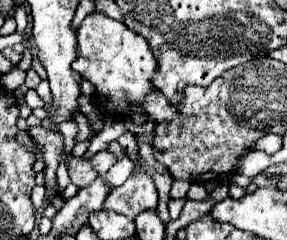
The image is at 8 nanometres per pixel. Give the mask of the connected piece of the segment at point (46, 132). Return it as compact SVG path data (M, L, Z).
M30 127L30 135L34 141L42 145L42 155L44 155L44 179L46 179L46 189L56 189L56 167L62 157L62 135L54 129L44 129L44 127Z

